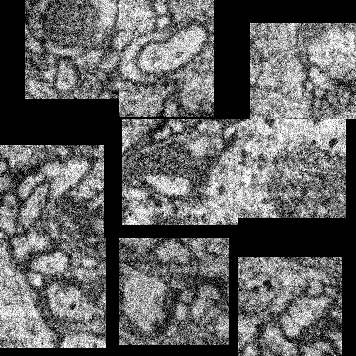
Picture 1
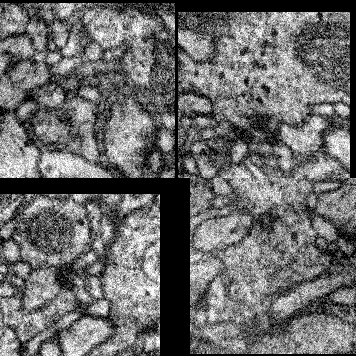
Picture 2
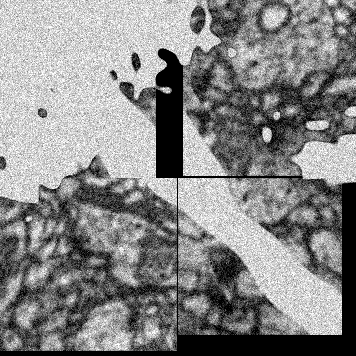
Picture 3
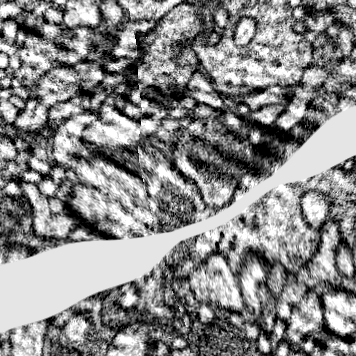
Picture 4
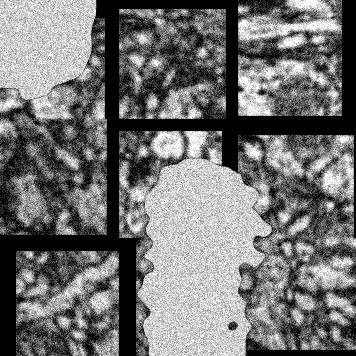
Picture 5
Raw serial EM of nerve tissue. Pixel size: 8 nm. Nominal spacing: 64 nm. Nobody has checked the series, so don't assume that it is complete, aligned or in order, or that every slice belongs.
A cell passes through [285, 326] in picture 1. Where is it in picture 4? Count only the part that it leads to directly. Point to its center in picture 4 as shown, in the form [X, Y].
[310, 320]

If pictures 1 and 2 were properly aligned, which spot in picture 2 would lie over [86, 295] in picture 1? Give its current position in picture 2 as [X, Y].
[73, 122]

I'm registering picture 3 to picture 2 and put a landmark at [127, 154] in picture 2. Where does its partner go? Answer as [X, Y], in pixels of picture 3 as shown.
[110, 346]

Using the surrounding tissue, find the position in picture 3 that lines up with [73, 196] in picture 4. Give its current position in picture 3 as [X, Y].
[70, 225]

